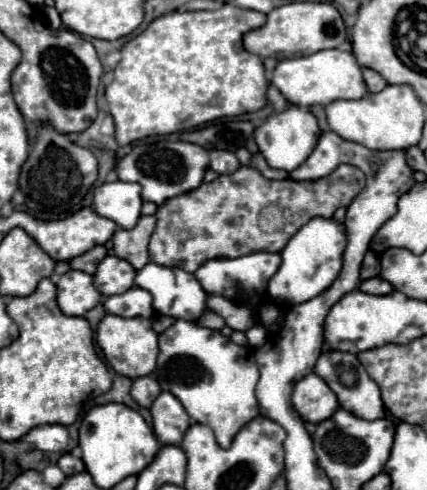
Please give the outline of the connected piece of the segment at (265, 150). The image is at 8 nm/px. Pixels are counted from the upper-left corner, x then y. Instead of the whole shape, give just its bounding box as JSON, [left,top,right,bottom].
[253,105,321,171]

